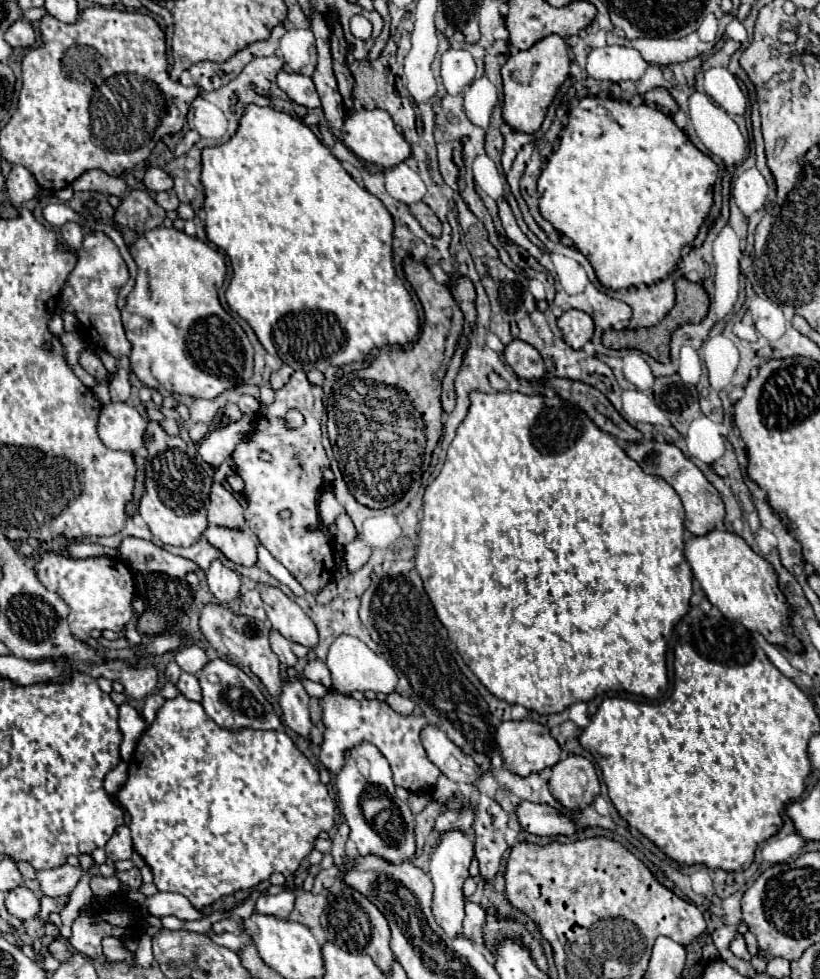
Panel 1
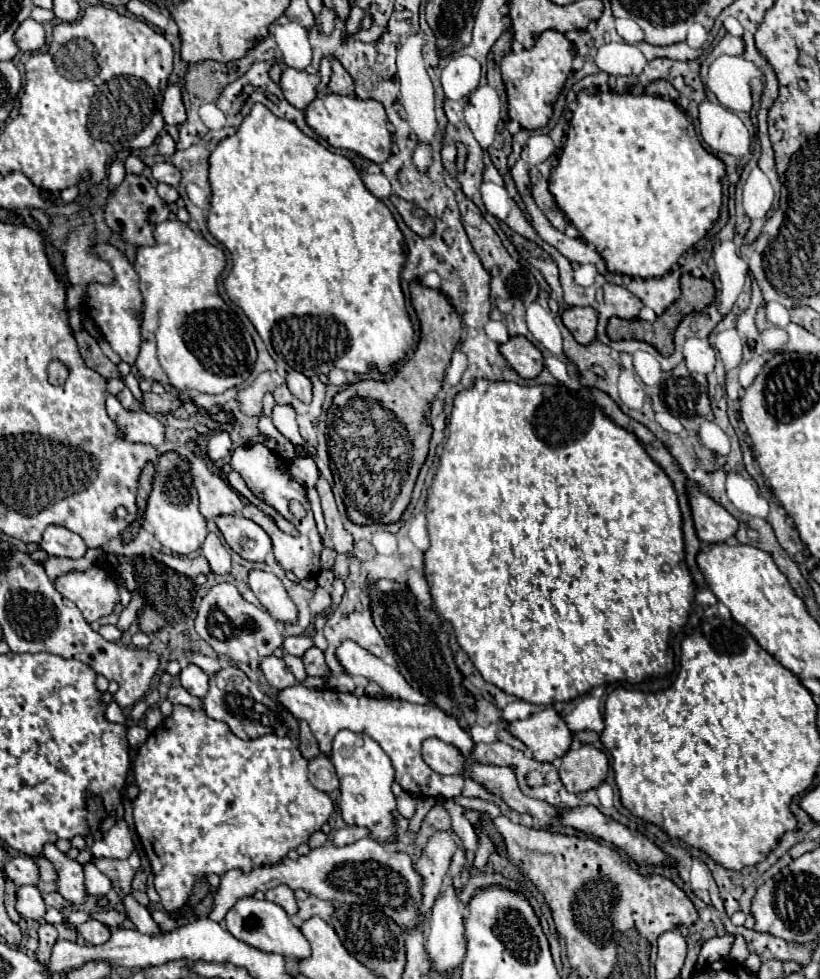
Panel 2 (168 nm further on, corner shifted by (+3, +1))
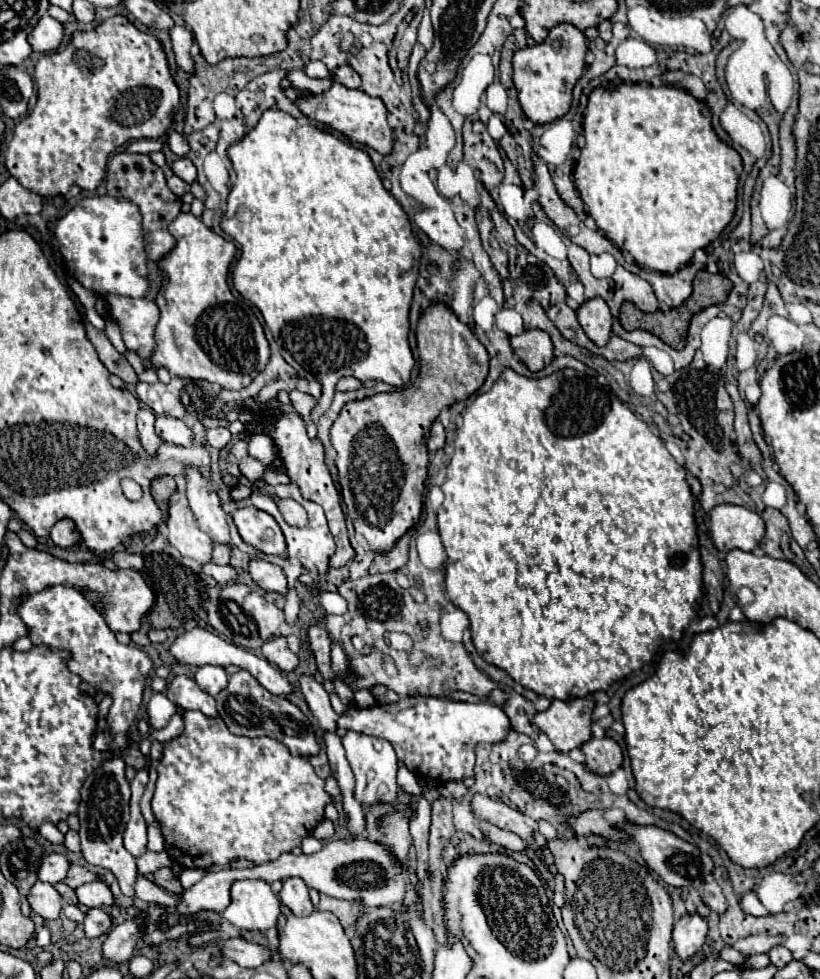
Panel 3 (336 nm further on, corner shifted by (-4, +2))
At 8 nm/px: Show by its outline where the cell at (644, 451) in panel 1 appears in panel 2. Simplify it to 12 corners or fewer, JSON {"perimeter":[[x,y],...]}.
{"perimeter":[[700,488],[690,508],[704,544],[722,544],[740,522]]}

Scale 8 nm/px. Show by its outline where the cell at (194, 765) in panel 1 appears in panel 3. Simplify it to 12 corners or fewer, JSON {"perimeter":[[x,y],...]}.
{"perimeter":[[185,711],[153,815],[181,867],[275,861],[325,819],[305,757]]}

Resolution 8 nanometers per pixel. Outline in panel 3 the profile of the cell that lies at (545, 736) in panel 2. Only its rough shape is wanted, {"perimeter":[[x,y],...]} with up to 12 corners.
{"perimeter":[[593,697],[555,699],[531,723],[569,753],[591,739]]}

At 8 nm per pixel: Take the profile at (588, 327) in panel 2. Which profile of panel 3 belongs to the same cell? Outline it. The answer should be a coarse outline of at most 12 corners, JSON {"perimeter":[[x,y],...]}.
{"perimeter":[[601,297],[577,309],[585,335],[599,347],[609,341],[613,317]]}

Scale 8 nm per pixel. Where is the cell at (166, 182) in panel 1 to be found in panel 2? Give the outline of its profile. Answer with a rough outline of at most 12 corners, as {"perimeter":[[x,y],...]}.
{"perimeter":[[170,162],[152,166],[156,182],[178,186],[180,170]]}

